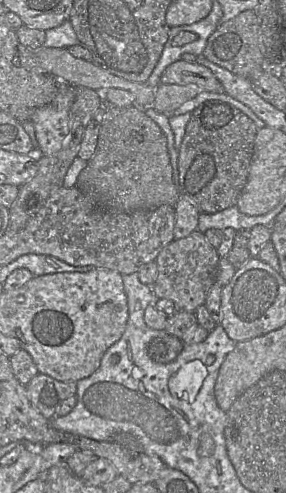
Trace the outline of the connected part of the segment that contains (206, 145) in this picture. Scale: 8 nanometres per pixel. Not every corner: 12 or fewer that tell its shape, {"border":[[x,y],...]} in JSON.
{"border":[[210,99],[178,149],[180,196],[200,213],[236,206],[258,129]]}

